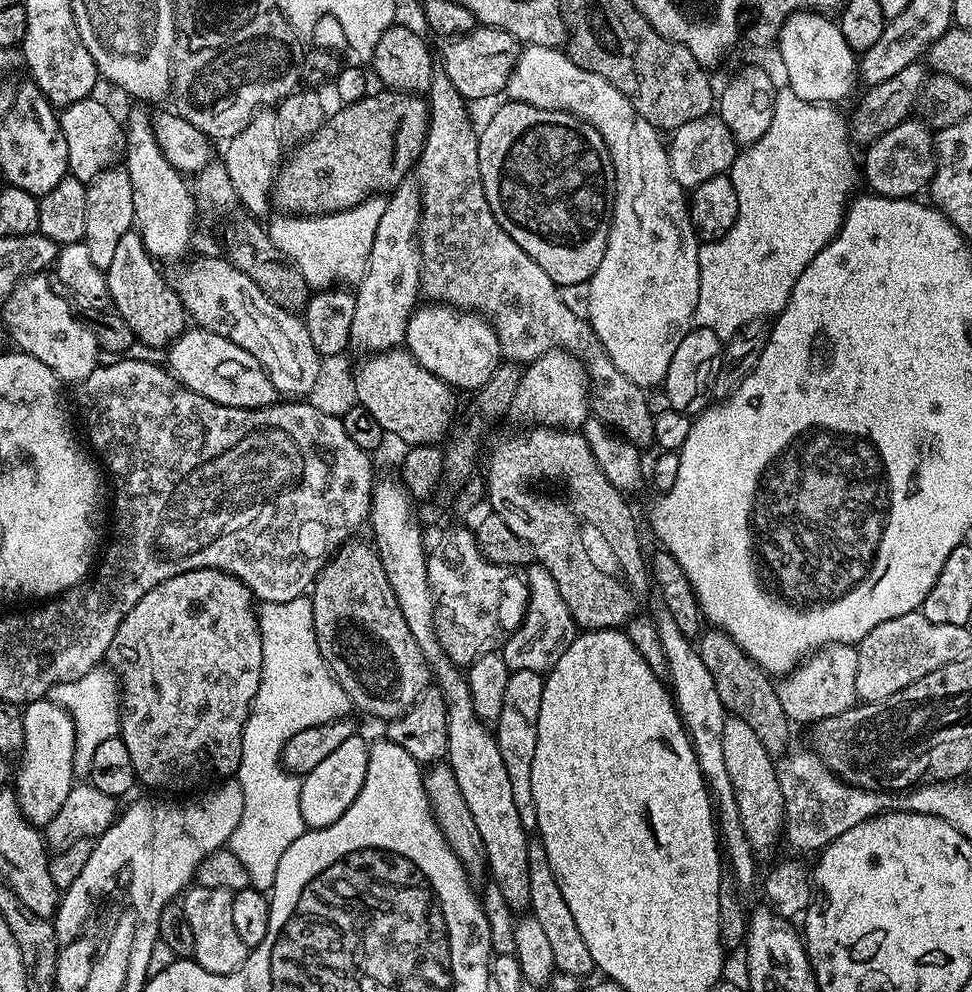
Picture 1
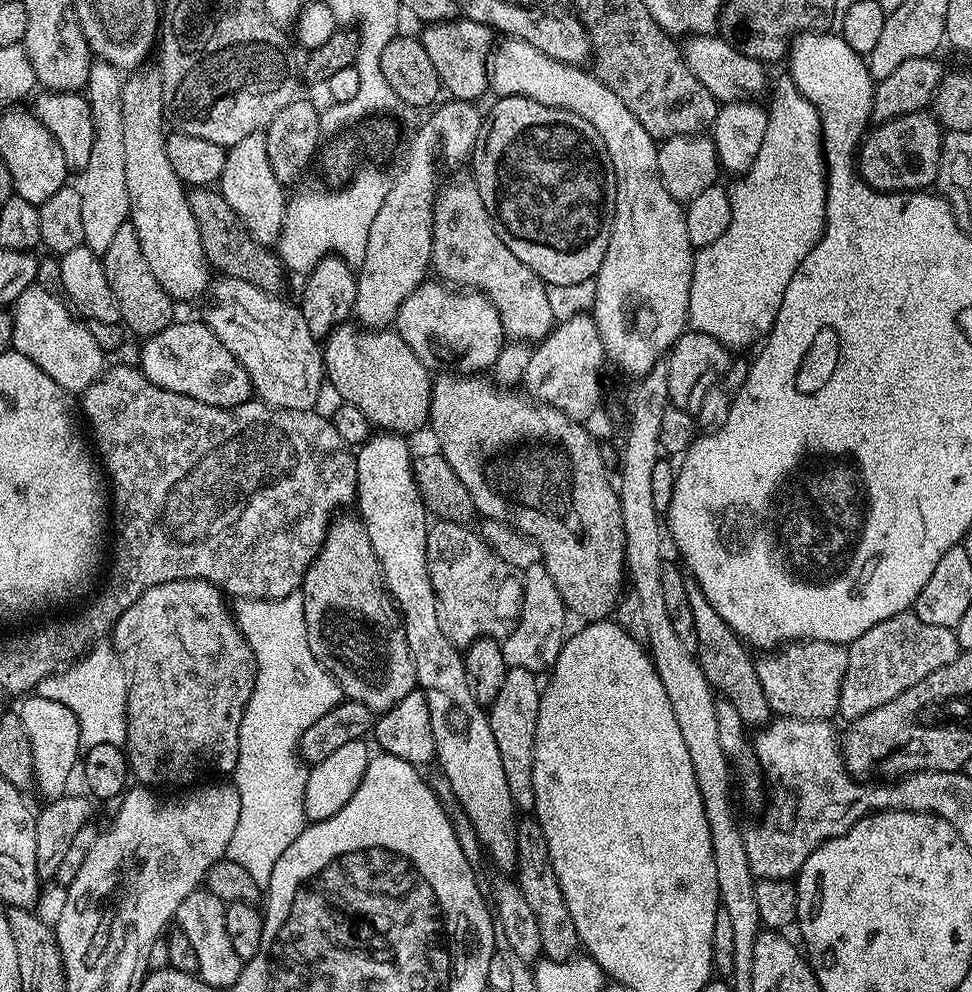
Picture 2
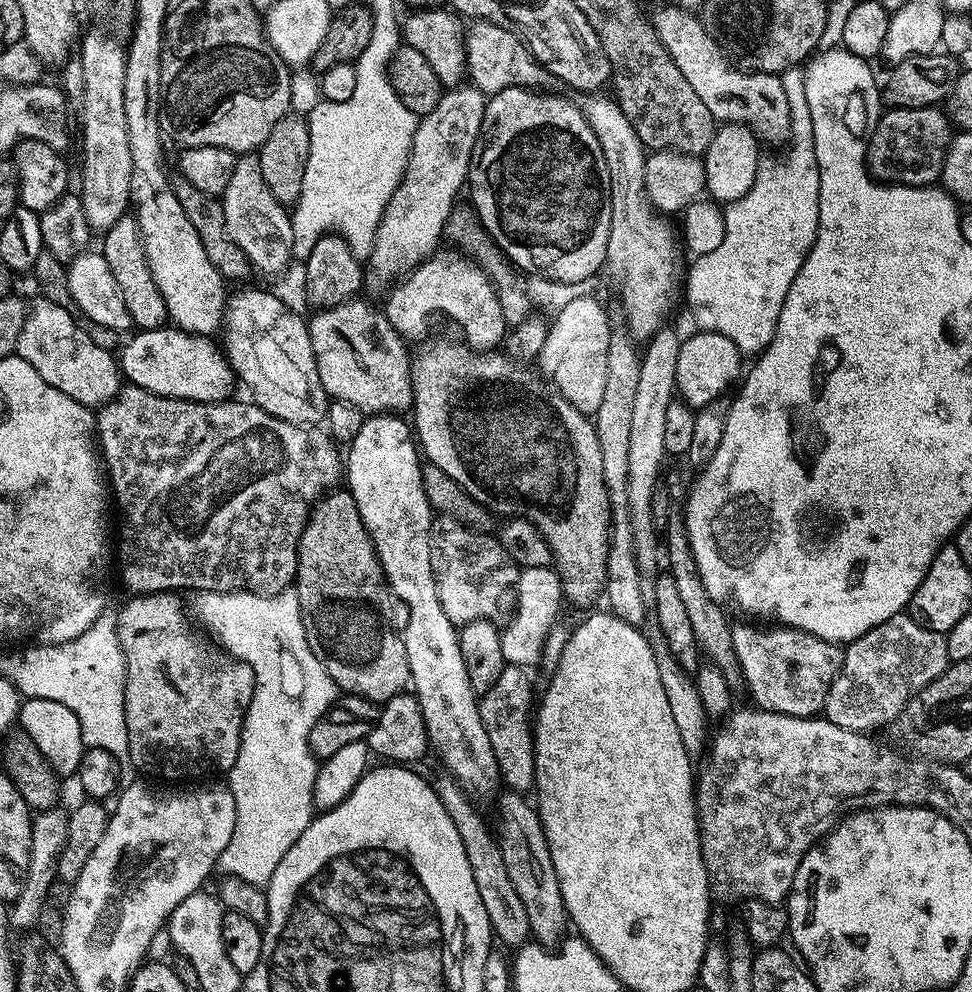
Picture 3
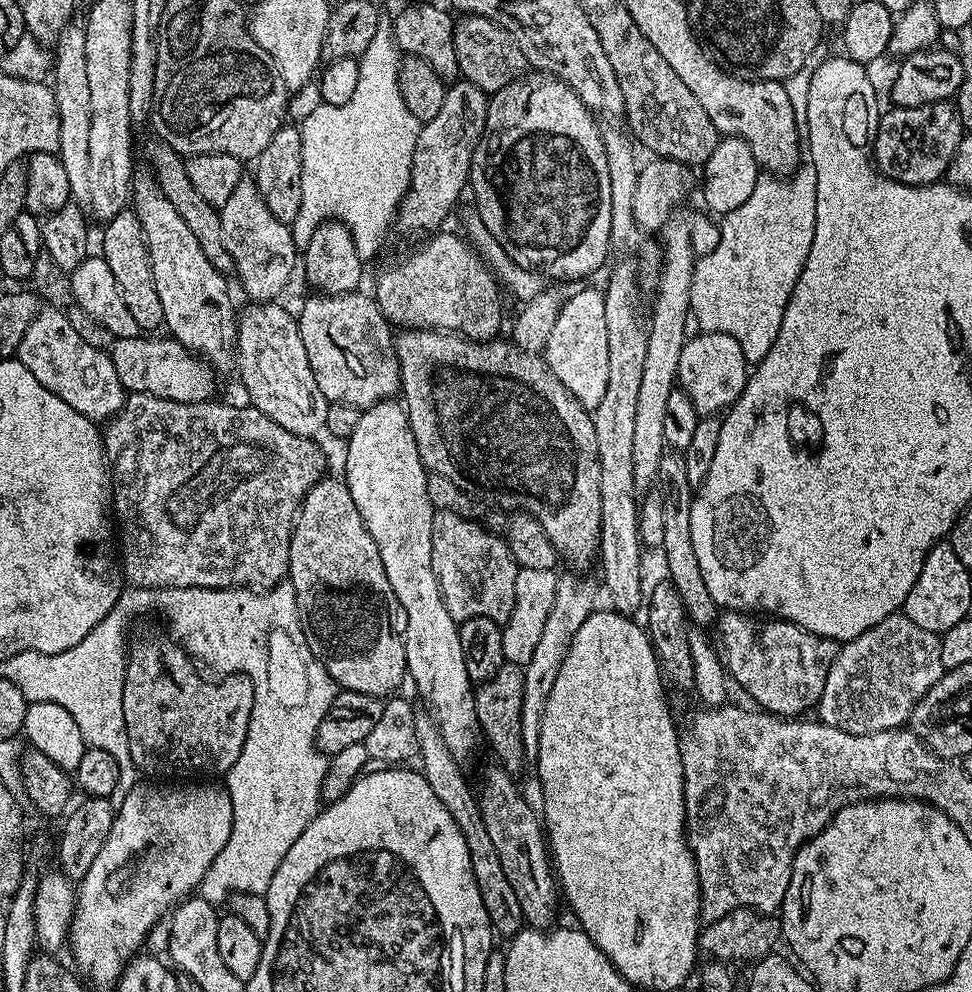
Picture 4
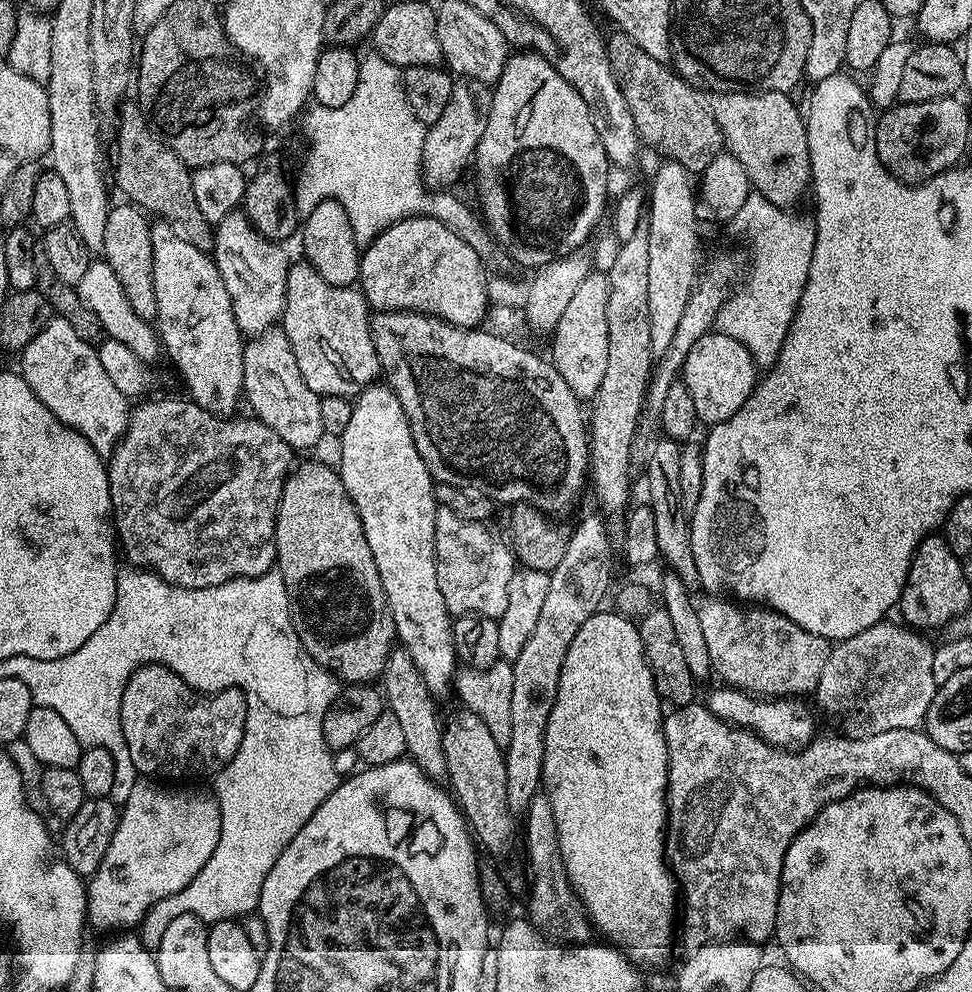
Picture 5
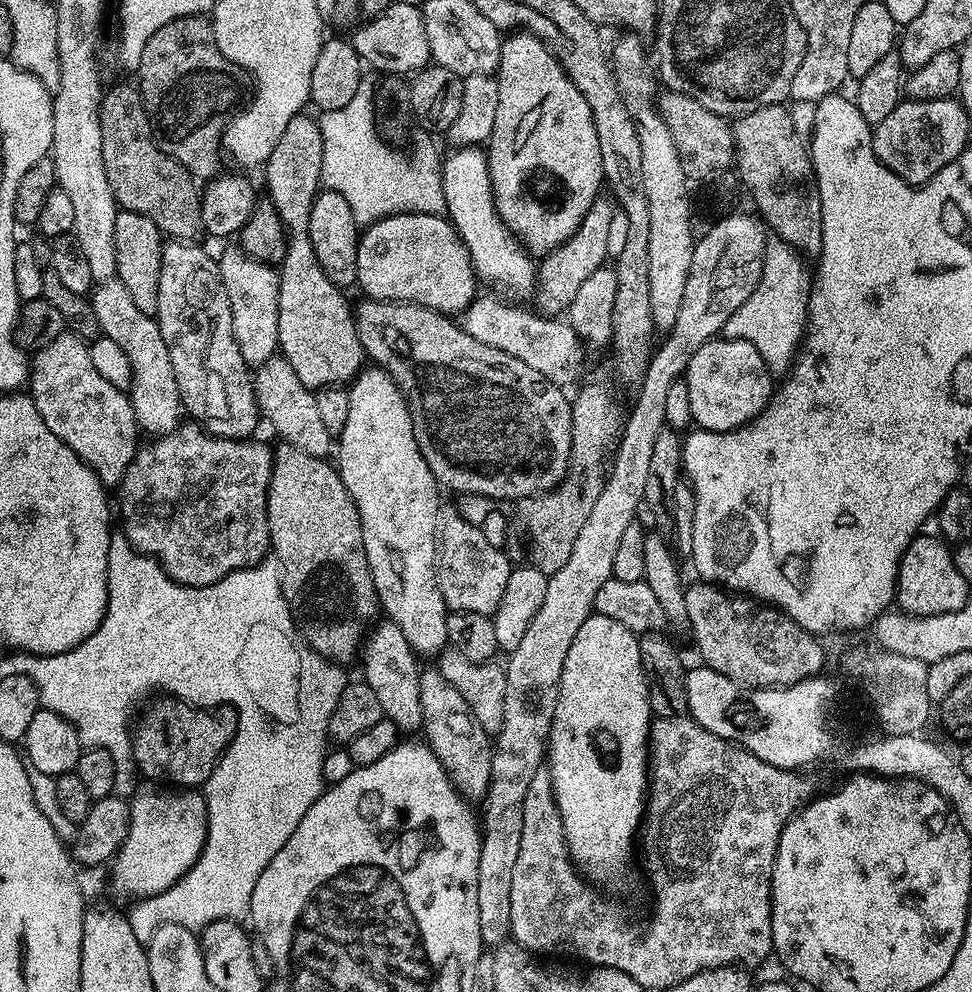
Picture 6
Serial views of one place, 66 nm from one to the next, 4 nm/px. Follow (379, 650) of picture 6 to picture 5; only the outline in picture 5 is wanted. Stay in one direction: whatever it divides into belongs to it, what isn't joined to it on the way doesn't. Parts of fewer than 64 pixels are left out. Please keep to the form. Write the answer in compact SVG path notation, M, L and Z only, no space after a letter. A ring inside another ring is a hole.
M402 646L393 647L392 653L384 667L382 677L382 695L386 701L387 711L392 712L398 722L402 722L402 730L406 737L407 755L413 764L417 764L427 776L440 782L447 777L446 754L442 750L441 721L436 721L436 704L426 682L422 682L422 674L414 666L410 654Z

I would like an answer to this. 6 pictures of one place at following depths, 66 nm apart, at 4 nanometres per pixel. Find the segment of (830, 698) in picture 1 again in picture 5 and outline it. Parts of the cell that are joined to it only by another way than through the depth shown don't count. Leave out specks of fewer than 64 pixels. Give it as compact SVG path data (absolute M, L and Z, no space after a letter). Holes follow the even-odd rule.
M728 598L708 599L712 600L697 607L697 614L706 638L713 673L717 677L720 675L725 685L735 686L757 698L804 698L807 692L808 695L815 693L818 678L822 678L822 669L826 666L826 658L833 649L833 645L826 638L798 626L772 608L741 606Z

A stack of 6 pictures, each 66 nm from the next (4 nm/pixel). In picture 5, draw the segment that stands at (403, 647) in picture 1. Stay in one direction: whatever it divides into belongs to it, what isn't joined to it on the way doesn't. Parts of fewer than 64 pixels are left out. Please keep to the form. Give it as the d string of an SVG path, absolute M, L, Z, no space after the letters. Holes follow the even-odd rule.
M304 464L289 472L276 515L276 564L286 582L288 603L292 606L292 625L306 654L348 684L379 681L398 640L396 627L360 515L335 467Z

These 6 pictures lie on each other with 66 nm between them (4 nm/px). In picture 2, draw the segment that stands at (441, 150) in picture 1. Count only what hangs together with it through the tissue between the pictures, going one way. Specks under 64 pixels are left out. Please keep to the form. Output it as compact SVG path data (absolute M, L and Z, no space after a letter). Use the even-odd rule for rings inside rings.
M467 171L452 176L439 185L436 201L432 204L432 263L433 273L437 272L441 281L464 290L481 292L487 298L494 310L498 310L498 318L502 318L504 335L512 342L539 342L552 331L552 304L548 301L549 289L543 280L519 260L506 242L498 234L492 216L486 210L486 202L482 202L482 194L478 194L476 179Z

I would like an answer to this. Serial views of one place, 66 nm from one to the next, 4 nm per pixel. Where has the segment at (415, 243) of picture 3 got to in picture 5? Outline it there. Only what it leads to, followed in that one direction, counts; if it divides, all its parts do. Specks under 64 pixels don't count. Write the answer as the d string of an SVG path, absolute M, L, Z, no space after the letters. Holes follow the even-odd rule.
M460 78L452 85L450 102L442 112L442 118L425 131L422 146L424 182L432 190L448 190L460 176L464 167L473 163L478 142L482 142L482 130L486 130L486 118L490 114L492 88L480 80Z

